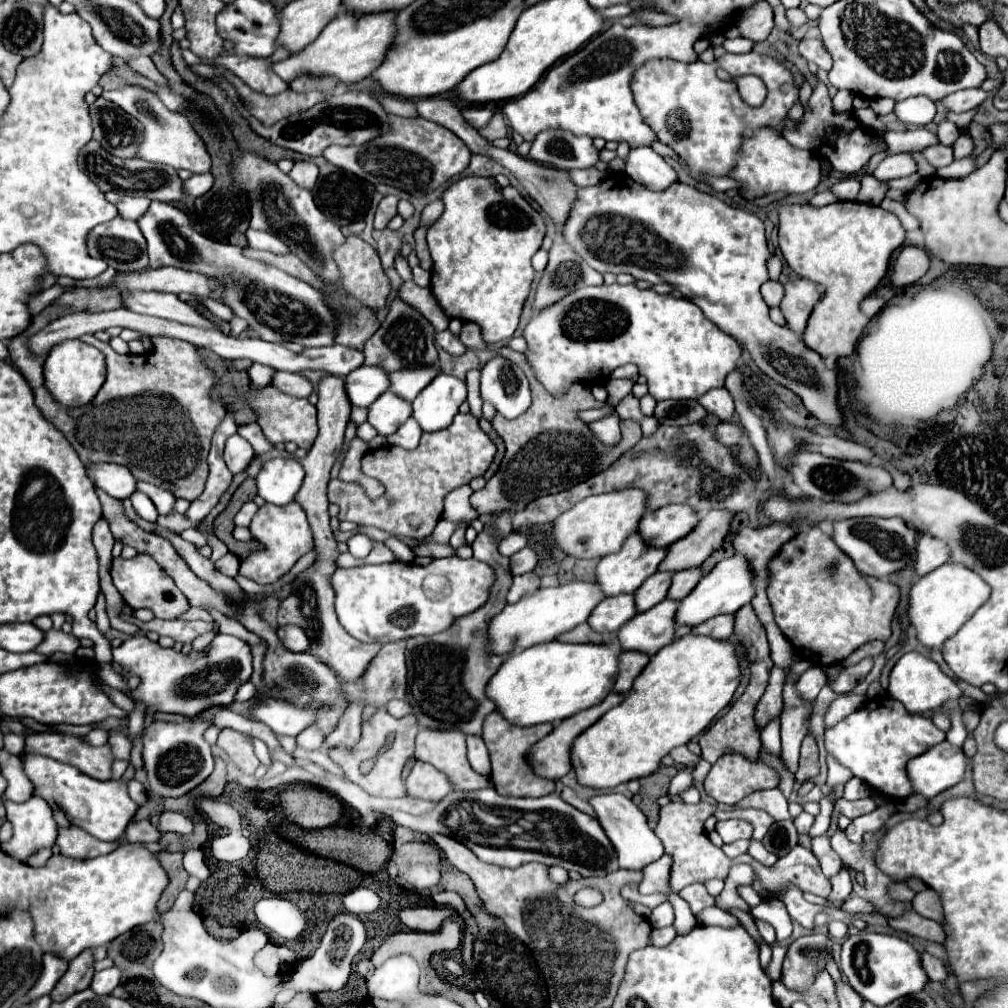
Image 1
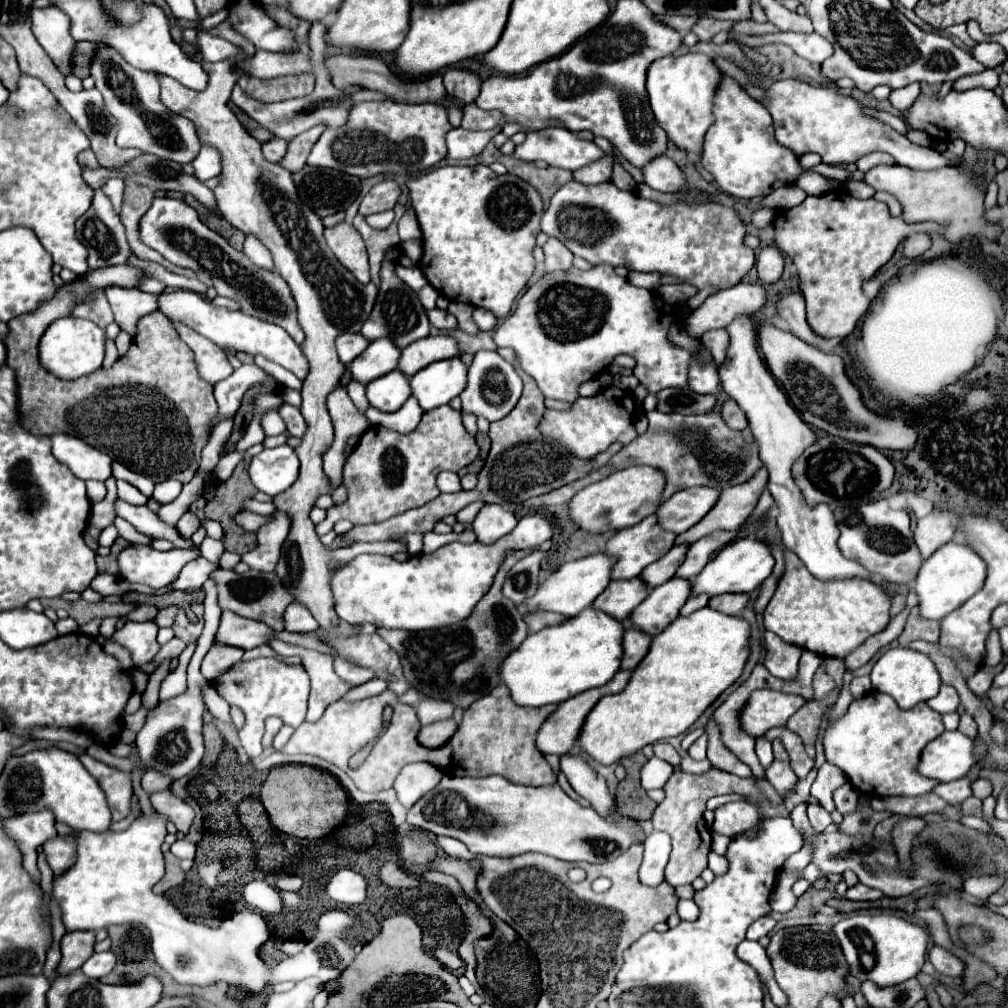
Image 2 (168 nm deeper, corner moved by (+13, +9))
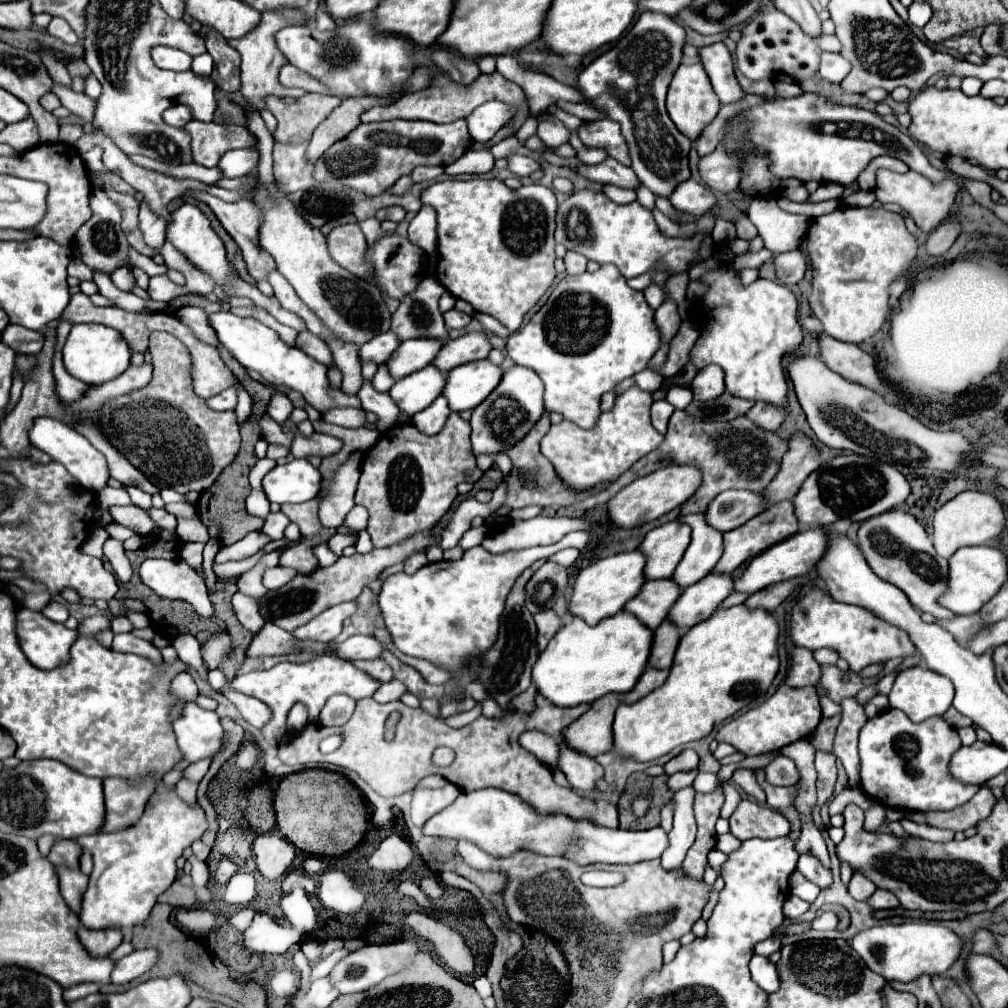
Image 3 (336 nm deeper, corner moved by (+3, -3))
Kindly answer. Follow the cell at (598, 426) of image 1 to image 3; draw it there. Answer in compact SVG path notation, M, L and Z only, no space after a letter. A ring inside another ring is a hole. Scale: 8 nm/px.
M630 387L618 395L612 411L600 415L594 429L576 427L572 421L550 425L550 431L542 439L542 455L550 459L558 479L574 491L588 491L598 485L614 483L624 471L628 471L640 457L648 455L662 443L662 435L650 423L652 391Z

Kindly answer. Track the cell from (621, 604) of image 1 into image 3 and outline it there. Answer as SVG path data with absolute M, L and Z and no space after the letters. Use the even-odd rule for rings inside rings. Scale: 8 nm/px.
M650 579L624 609L634 613L650 629L656 629L668 617L668 611L680 593L682 589L676 587L672 579Z

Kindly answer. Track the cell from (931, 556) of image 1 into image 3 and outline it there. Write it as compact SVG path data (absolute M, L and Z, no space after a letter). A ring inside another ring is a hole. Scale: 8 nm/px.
M962 491L948 503L944 503L934 513L934 549L938 555L944 555L950 559L954 551L968 545L984 545L992 539L996 539L1006 529L1006 513L1002 509L1002 503L990 495L980 491Z

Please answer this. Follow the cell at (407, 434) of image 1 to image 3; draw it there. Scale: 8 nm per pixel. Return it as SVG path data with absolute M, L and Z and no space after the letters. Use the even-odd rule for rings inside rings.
M440 395L432 405L414 415L414 425L426 435L436 435L438 431L442 431L450 413L452 409L448 407L448 401L444 399L444 395Z

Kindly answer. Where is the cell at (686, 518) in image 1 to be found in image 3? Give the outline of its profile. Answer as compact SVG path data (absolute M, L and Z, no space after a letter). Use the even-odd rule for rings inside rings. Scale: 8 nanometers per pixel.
M730 489L720 493L706 511L706 521L718 531L730 531L744 525L748 519L756 517L766 509L762 493Z

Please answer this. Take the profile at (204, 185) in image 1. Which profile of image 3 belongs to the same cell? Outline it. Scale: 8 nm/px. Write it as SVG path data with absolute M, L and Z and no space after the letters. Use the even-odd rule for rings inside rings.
M254 147L248 149L234 149L224 153L224 157L220 159L220 169L224 173L224 177L242 177L248 175L256 169L260 161L260 151Z

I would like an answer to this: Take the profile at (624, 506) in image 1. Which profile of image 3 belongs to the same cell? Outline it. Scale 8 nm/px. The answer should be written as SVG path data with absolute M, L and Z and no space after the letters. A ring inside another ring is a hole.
M668 465L662 467L646 477L636 479L634 483L630 483L628 487L624 487L614 499L608 501L608 513L612 517L612 521L618 527L638 527L644 525L648 521L654 521L658 517L662 517L664 513L680 507L682 503L686 503L700 487L700 469L694 465Z

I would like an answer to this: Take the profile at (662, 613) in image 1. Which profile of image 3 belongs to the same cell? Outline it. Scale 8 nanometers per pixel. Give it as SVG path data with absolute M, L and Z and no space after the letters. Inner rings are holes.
M710 573L700 583L694 583L682 591L680 599L672 605L668 619L680 629L690 629L696 623L708 619L732 591L732 575Z

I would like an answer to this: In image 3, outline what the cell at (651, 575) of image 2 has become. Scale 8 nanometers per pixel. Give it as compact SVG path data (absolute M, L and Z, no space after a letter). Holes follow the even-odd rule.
M686 515L678 519L692 527L692 543L688 545L688 551L674 571L674 581L680 587L688 587L698 583L702 577L712 573L712 567L716 567L724 551L722 533L710 527L704 515Z

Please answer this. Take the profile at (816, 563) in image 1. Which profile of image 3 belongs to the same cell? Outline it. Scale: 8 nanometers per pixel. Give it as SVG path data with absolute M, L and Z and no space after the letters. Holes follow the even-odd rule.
M812 587L792 609L792 621L790 621L790 635L792 641L798 647L806 647L810 651L830 647L840 653L842 659L850 663L852 671L862 671L868 665L874 663L886 663L894 657L910 657L916 655L916 647L908 639L908 635L882 619L874 617L872 613L856 607L856 605L844 605L830 599L824 591L818 587Z

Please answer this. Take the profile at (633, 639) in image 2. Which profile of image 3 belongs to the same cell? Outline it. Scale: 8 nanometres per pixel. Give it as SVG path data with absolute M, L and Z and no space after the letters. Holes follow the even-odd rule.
M666 619L656 631L654 631L654 645L652 645L652 655L650 655L650 667L656 669L670 669L674 661L674 653L680 641L680 629Z

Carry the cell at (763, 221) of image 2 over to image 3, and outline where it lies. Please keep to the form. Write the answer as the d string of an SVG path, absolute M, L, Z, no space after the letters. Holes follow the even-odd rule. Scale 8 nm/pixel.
M758 195L748 207L748 217L756 225L764 247L772 253L792 251L802 245L810 217L786 213L776 205L774 195Z

